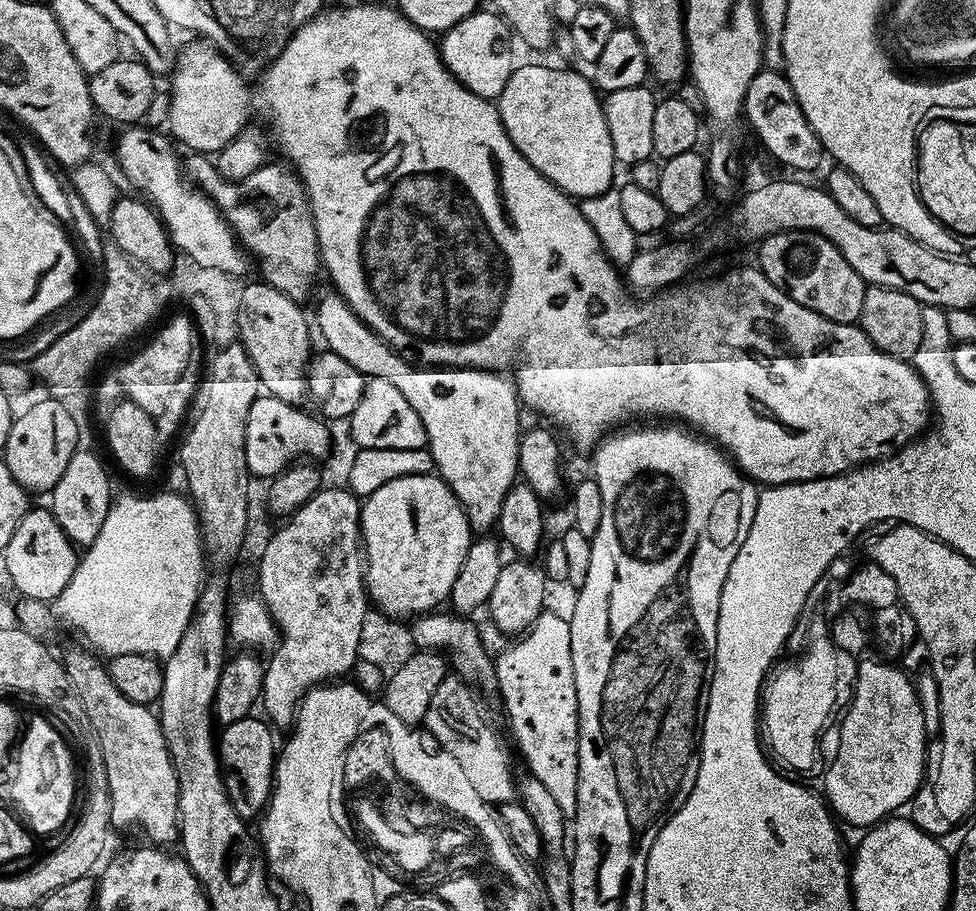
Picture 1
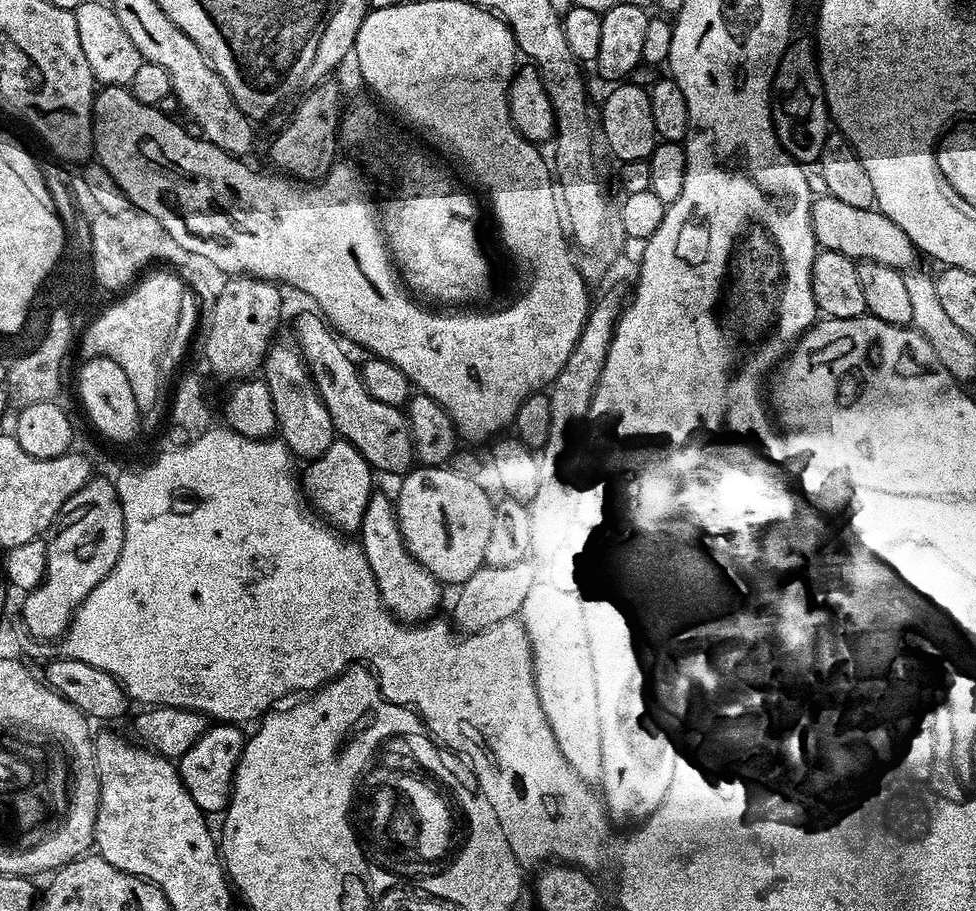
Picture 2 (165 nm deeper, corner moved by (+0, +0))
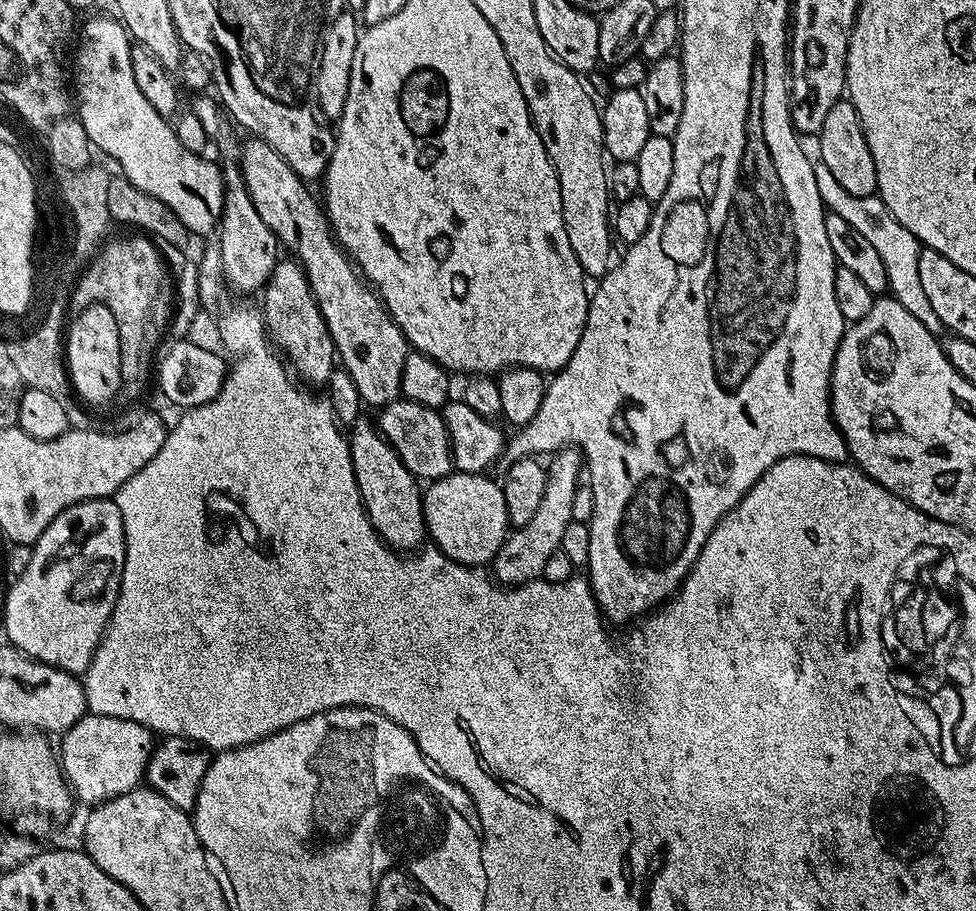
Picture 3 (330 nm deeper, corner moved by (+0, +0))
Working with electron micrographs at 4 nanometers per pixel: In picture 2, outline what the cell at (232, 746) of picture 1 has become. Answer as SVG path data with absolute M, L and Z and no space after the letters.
M223 722L213 723L211 726L205 727L198 742L194 746L190 746L190 750L186 750L186 754L182 754L179 758L178 767L182 782L186 786L190 798L194 798L194 802L205 814L212 814L212 812L220 814L228 807L228 798L232 795L232 775L236 773L236 764L240 761L246 739L245 733L240 732L243 731L237 725Z

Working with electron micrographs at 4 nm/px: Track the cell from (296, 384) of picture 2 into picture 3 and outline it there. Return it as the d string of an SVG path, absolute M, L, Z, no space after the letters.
M279 259L263 290L260 313L271 343L283 352L295 375L303 382L325 385L336 367L337 355L325 319L314 302L313 292L299 261Z

